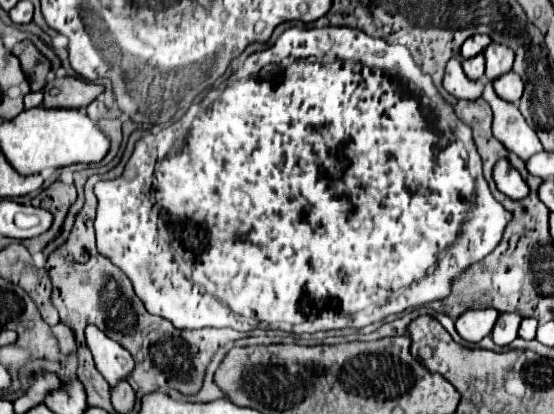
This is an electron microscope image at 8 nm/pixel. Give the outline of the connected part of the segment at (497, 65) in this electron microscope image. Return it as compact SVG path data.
M491 43L485 51L485 61L487 61L487 69L485 69L485 77L489 81L497 79L499 75L511 71L513 67L513 49L501 43Z

